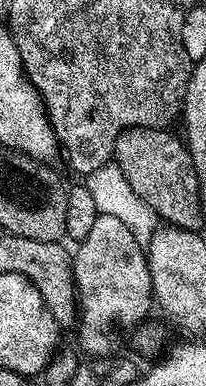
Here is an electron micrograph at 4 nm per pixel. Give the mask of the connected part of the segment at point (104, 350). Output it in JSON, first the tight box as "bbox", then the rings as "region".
{"bbox":[73,214,154,358],"region":[[[98,214],[89,235],[76,247],[73,259],[73,285],[77,287],[79,317],[76,319],[77,342],[86,350],[86,355],[103,358],[114,353],[117,341],[121,338],[121,330],[126,332],[142,325],[150,317],[149,305],[154,305],[153,285],[149,260],[143,243],[131,236],[131,228],[122,224],[115,216]]]}

